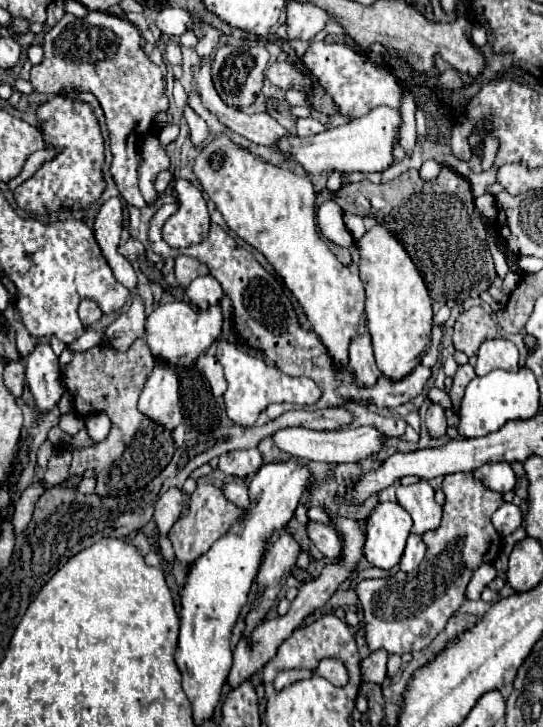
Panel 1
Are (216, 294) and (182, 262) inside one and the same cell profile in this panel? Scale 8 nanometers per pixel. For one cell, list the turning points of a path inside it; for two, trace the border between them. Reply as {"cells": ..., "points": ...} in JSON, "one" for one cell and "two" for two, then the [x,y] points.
{"cells":"two","points":[[182,291],[187,289],[195,278],[206,276],[209,273]]}

